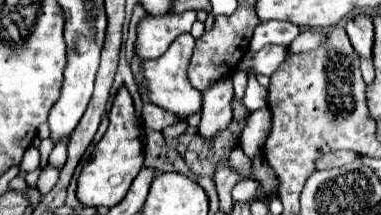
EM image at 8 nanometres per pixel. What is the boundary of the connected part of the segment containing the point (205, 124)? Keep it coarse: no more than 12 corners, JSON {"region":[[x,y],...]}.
{"region":[[231,77],[203,93],[199,133],[217,137],[231,123]]}

